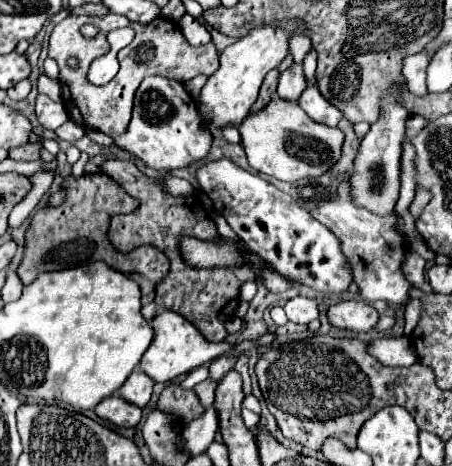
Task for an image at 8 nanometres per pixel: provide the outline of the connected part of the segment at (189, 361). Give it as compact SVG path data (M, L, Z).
M161 311L155 319L153 319L153 329L155 329L155 341L151 343L151 347L145 351L143 359L141 359L141 369L159 383L167 383L173 381L179 375L185 375L189 371L193 371L195 367L209 363L213 359L217 359L219 355L223 355L229 345L223 343L211 343L207 341L193 323L189 323L183 315L175 313L175 311Z

